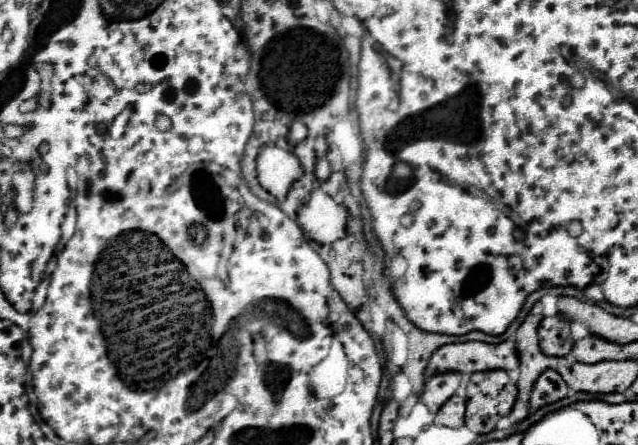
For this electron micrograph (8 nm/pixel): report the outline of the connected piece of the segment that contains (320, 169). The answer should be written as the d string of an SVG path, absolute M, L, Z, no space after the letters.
M319 152L317 154L317 164L315 164L315 176L319 180L327 180L329 174L331 174L331 168L329 168L329 162L323 162L325 160L325 154Z

